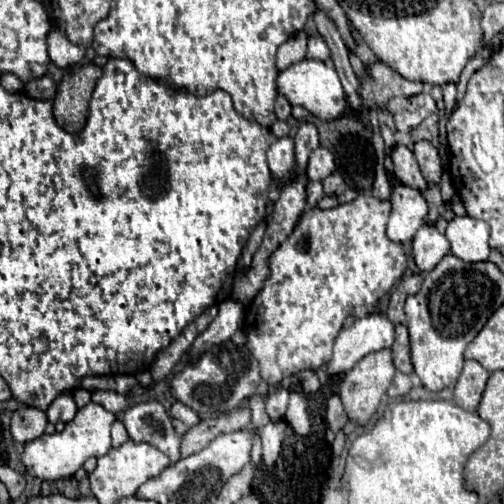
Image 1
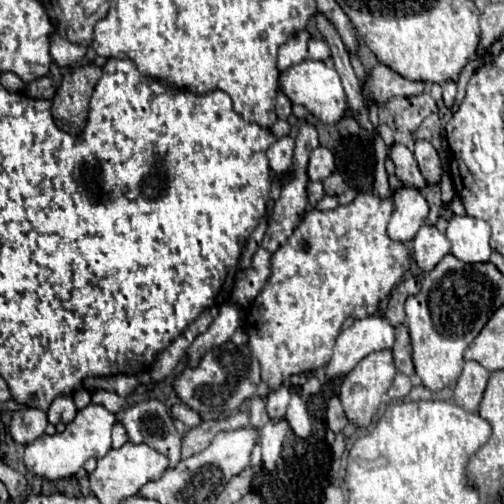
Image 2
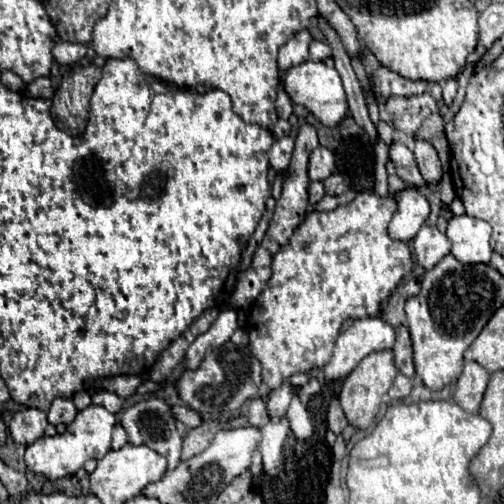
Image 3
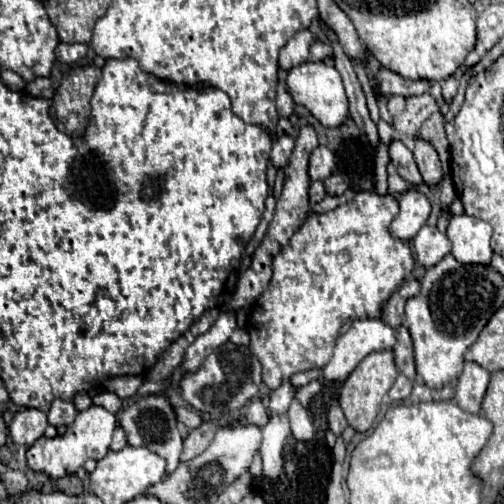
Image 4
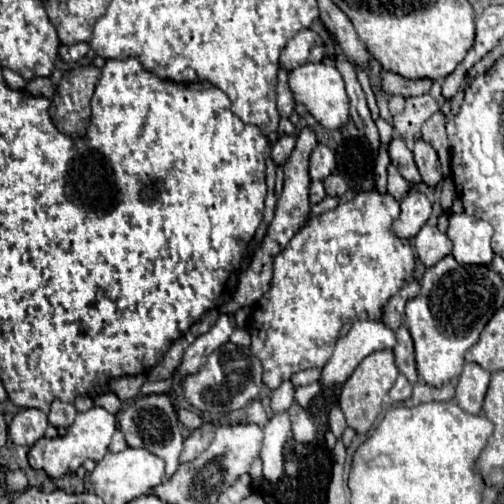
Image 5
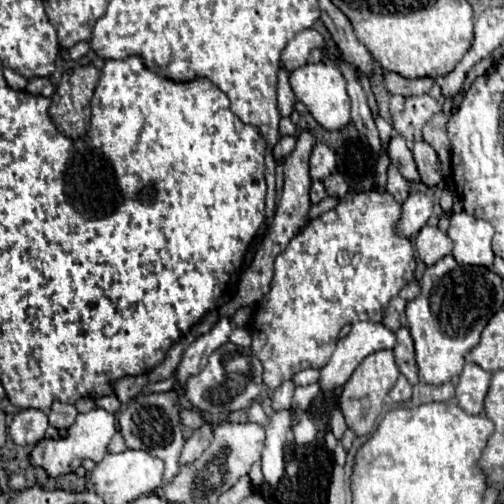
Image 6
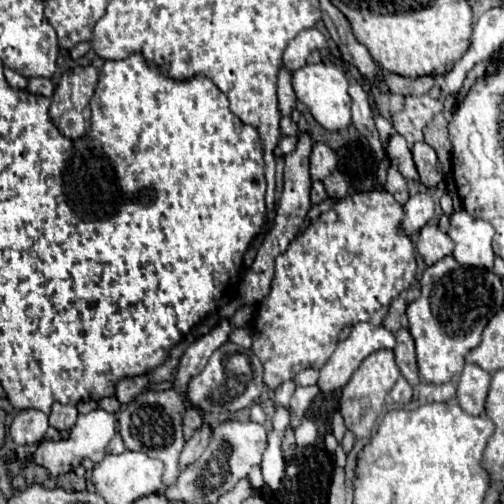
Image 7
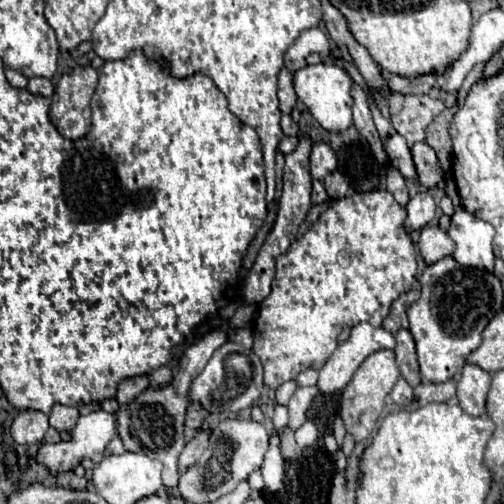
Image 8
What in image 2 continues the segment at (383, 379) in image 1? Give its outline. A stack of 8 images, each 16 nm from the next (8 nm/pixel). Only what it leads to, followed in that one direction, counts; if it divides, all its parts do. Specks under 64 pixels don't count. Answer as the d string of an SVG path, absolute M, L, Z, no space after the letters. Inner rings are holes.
M392 350L372 352L366 358L362 358L356 364L356 368L344 378L344 382L340 386L340 402L342 402L342 408L346 412L348 422L352 422L358 428L368 428L372 418L374 418L374 414L380 408L382 396L392 386L394 376L396 376L396 366L394 366L394 358L392 358Z

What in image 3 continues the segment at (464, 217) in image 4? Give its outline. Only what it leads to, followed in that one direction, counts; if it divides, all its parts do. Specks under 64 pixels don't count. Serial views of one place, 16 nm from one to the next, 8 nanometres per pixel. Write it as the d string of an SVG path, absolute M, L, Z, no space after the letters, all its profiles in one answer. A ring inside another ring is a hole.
M466 214L452 216L446 236L452 242L452 254L462 264L488 264L490 262L492 228L488 222L466 216Z

